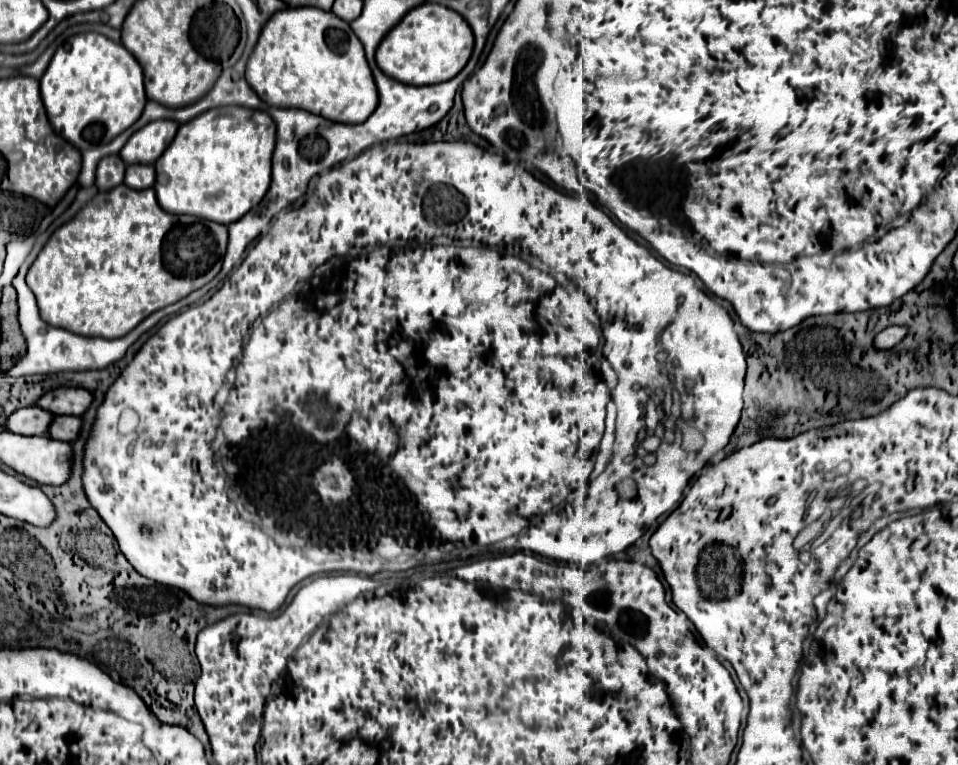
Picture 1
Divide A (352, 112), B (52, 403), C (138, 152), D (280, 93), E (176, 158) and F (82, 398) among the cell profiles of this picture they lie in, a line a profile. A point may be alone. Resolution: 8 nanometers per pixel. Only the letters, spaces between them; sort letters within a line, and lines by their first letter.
A D
B F
C
E

